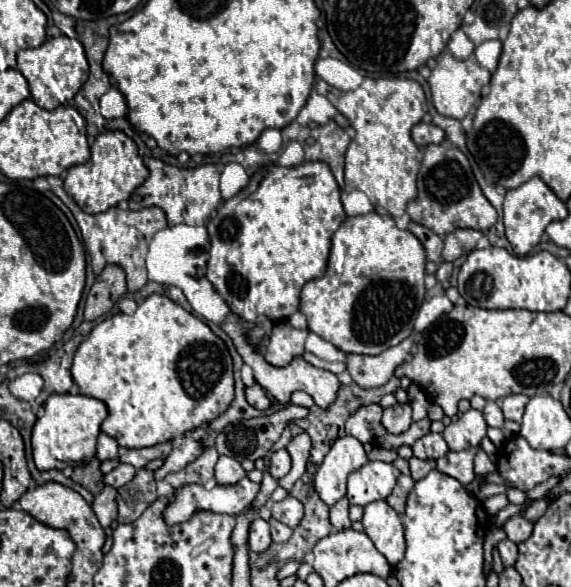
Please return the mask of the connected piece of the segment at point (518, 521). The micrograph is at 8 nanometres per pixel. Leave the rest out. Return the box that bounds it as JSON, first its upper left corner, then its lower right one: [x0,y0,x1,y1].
[503,515,533,543]

